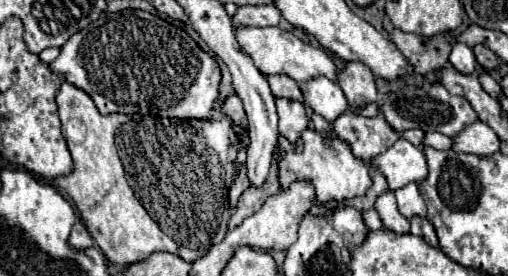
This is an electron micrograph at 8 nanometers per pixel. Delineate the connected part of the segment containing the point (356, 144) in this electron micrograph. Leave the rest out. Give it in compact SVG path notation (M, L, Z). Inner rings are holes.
M344 112L332 122L332 132L336 138L344 140L352 154L360 158L364 164L370 166L370 160L384 150L388 150L396 140L406 138L410 144L420 146L424 132L422 130L406 130L404 134L396 134L384 118L374 116L374 118L362 118L356 116L354 112Z

